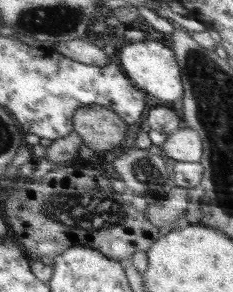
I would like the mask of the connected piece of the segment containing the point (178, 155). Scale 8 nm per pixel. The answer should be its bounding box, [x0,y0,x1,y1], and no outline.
[161,126,203,162]

